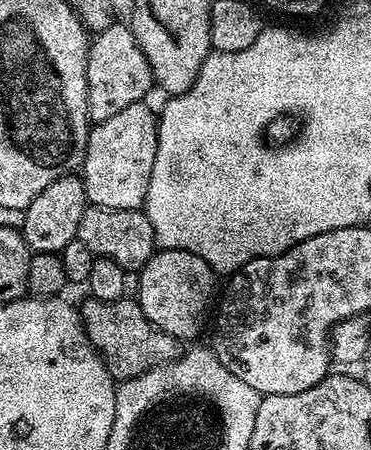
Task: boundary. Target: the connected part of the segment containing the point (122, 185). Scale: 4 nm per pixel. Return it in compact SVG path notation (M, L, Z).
M146 101L129 104L129 108L117 112L117 116L109 116L109 120L90 127L81 167L83 187L90 205L138 210L146 203L159 139L156 111L151 111L147 105Z

